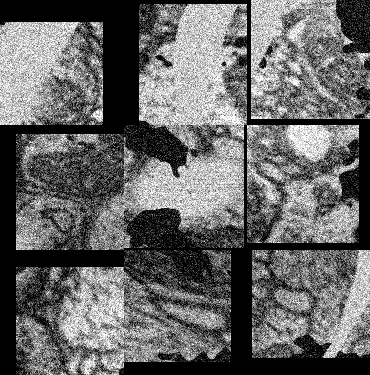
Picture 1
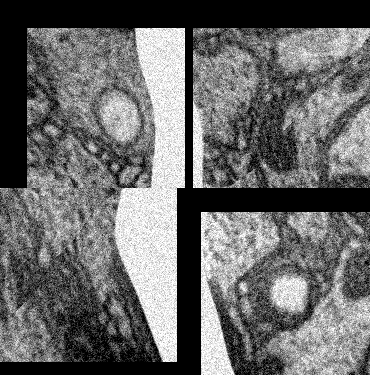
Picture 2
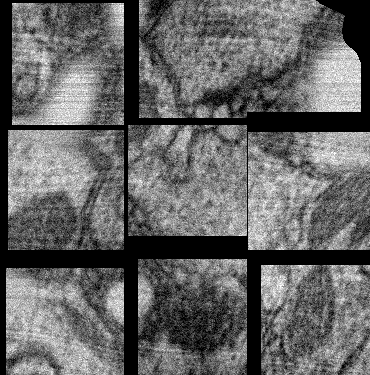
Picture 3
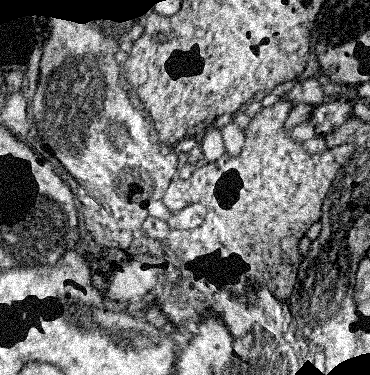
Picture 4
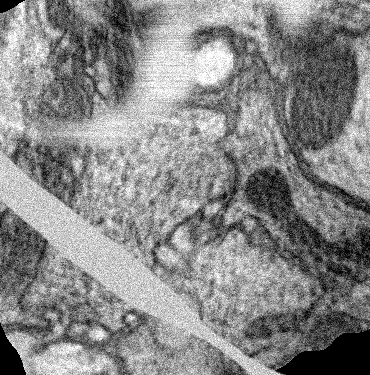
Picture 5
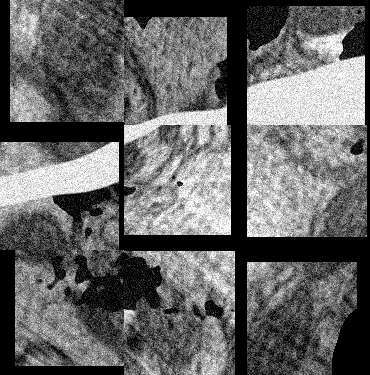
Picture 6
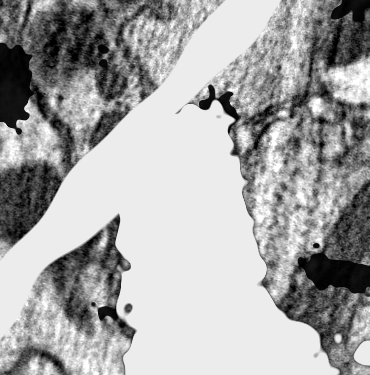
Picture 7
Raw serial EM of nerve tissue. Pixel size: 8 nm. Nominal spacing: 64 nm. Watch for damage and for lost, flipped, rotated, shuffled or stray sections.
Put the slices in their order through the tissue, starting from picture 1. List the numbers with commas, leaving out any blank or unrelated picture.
1, 3, 6, 4, 7, 5, 2

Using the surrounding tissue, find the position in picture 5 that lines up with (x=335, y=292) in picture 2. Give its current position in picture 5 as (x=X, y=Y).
(x=258, y=33)

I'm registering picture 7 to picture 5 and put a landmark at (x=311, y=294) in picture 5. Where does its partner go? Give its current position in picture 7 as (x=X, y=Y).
(x=133, y=28)

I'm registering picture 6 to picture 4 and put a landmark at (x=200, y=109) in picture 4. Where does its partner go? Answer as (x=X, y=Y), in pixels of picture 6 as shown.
(x=190, y=97)

